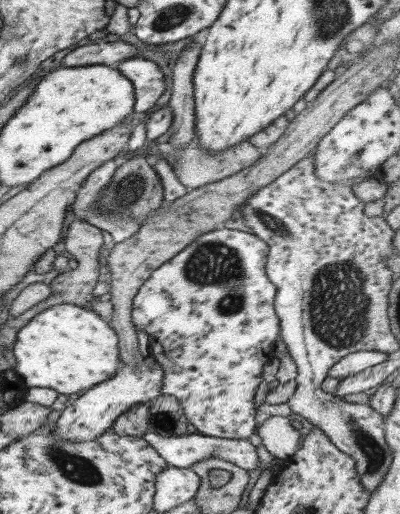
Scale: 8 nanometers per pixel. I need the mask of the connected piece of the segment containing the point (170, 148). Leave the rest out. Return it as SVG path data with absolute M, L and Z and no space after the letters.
M191 138L191 142L187 142L185 148L175 148L173 142L165 142L154 147L165 155L169 165L175 172L177 179L188 189L195 189L214 181L221 181L226 177L239 173L242 169L249 167L255 163L261 155L262 151L255 147L248 139L243 140L235 145L231 145L217 152L209 152L203 146L199 146L199 138Z

